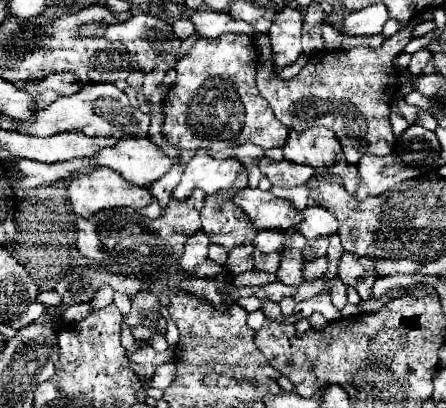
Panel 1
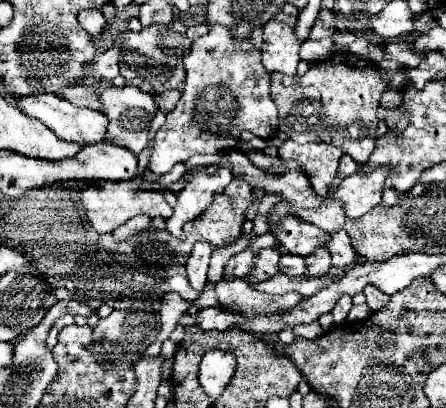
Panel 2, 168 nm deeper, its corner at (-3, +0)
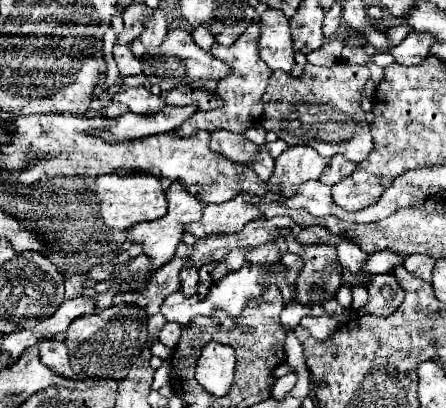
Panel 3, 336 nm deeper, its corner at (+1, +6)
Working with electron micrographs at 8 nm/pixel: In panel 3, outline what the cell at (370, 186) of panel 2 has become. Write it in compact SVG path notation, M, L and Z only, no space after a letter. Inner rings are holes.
M306 181L304 185L300 185L300 189L292 197L284 201L284 205L290 209L306 209L312 215L326 217L330 215L330 207L334 203L330 189L332 187L320 181Z

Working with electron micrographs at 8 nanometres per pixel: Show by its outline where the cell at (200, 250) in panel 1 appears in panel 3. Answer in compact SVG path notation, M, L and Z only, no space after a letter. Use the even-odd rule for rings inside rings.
M184 265L184 269L180 271L180 291L186 297L196 295L196 287L198 287L198 269Z

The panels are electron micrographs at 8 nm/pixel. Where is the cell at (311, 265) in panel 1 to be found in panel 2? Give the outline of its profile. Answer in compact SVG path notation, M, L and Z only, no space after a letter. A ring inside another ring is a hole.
M284 253L284 259L280 261L282 273L290 277L306 277L306 257Z

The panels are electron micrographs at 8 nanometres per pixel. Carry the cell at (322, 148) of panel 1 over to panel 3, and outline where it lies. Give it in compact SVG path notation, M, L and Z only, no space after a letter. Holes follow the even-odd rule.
M294 145L276 159L276 167L270 177L272 191L290 197L304 181L320 179L328 163L330 159L318 155L316 149L308 145Z

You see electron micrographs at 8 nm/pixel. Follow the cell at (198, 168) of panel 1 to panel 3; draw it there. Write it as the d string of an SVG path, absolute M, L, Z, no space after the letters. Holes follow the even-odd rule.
M176 183L168 189L166 193L168 197L168 213L156 221L146 221L146 223L140 223L140 225L134 225L130 229L130 239L134 245L140 245L142 247L142 253L150 257L150 267L152 269L158 269L162 265L166 265L172 257L174 257L174 251L176 251L176 245L182 241L182 235L184 235L184 227L192 221L200 221L202 217L202 209L204 209L204 203L194 199L192 193L188 193L188 189L184 189L184 185Z

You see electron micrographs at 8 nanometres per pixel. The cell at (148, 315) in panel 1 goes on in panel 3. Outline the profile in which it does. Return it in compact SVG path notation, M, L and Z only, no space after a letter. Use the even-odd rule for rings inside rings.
M112 305L100 315L86 315L72 321L64 343L70 351L74 375L80 379L124 379L148 339L146 319L146 311L138 305Z

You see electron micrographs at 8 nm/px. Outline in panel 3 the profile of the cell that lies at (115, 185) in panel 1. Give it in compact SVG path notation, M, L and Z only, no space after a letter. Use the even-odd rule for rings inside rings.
M130 171L128 175L120 177L120 175L107 175L108 178L98 181L98 197L100 197L100 213L104 217L104 223L112 229L128 229L136 223L142 221L154 221L166 215L166 193L160 187L160 181L156 181L156 177L152 177L146 171Z

